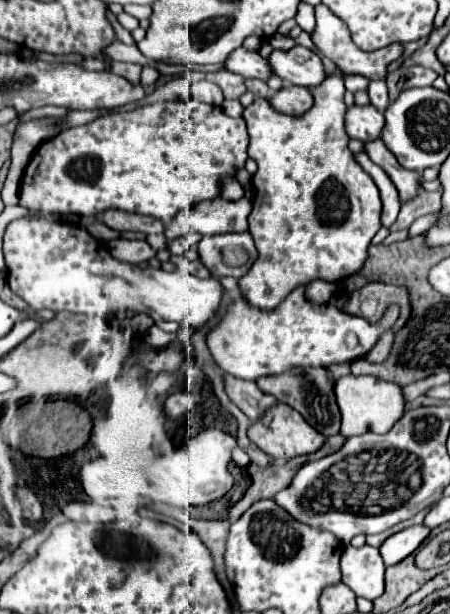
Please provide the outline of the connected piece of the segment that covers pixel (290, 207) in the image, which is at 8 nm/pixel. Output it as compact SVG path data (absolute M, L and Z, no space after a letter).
M340 74L328 76L320 86L312 88L314 106L304 116L286 116L276 112L266 98L256 98L244 108L250 144L248 156L258 164L252 182L256 188L254 208L248 216L250 234L254 238L258 258L240 278L240 296L256 308L274 310L296 286L324 278L340 280L342 264L348 264L348 250L368 250L372 236L380 228L380 194L370 174L356 162L348 148L350 136L344 128L344 80Z

